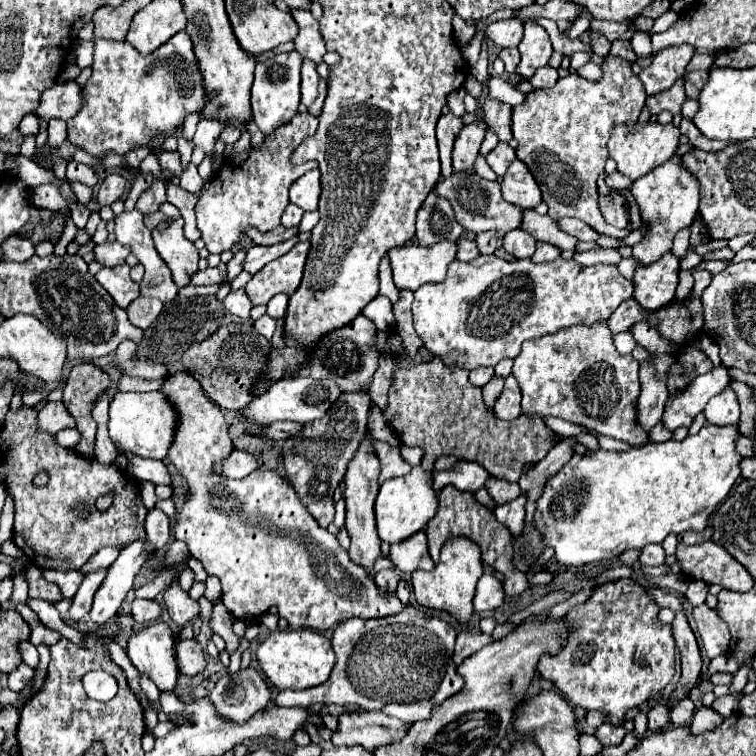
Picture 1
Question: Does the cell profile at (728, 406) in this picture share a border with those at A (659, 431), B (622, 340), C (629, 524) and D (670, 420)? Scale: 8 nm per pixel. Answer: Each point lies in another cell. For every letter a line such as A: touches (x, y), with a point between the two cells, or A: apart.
A: apart
B: apart
C: touches (719, 425)
D: touches (713, 397)

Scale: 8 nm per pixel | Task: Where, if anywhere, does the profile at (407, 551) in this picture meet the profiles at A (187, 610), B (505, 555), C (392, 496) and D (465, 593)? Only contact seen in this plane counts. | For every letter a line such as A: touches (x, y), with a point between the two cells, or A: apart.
A: apart
B: touches (428, 548)
C: touches (408, 536)
D: touches (424, 570)

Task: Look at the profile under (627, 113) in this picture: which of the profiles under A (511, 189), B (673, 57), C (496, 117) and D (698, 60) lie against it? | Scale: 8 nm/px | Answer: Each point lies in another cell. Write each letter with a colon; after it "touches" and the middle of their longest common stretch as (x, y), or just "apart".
A: touches (532, 175)
B: touches (641, 84)
C: touches (511, 123)
D: apart

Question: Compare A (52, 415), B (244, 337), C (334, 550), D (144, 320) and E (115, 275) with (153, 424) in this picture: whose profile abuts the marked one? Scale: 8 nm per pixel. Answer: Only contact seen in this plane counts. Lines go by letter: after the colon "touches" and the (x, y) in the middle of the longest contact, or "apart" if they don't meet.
A: apart
B: apart
C: touches (179, 420)
D: apart
E: apart

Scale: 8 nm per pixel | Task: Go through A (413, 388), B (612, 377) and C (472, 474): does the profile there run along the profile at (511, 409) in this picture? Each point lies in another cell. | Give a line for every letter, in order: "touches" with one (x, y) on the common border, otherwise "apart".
A: touches (505, 419)
B: touches (520, 391)
C: apart

